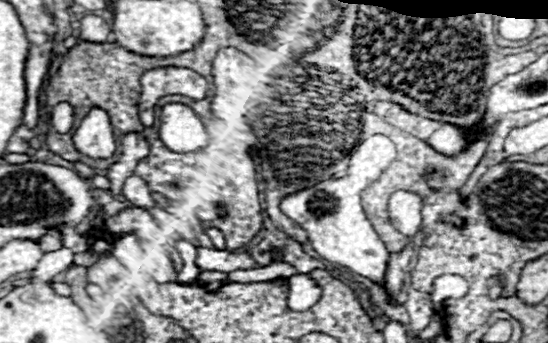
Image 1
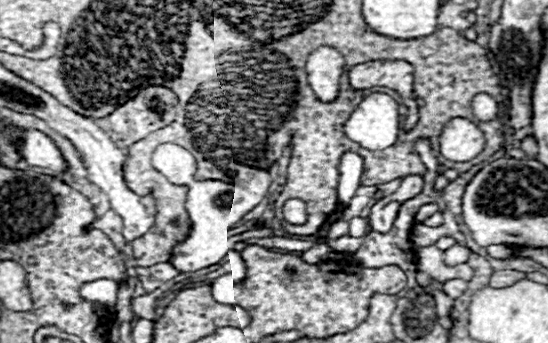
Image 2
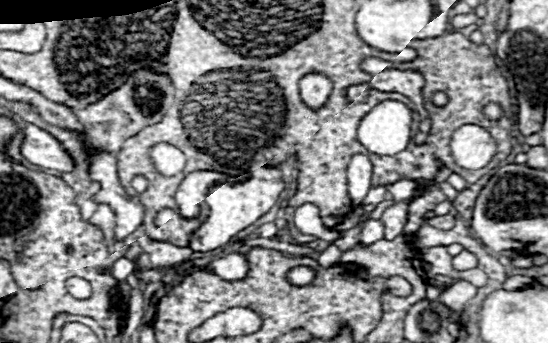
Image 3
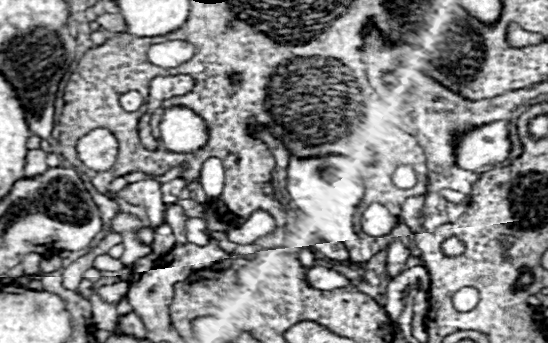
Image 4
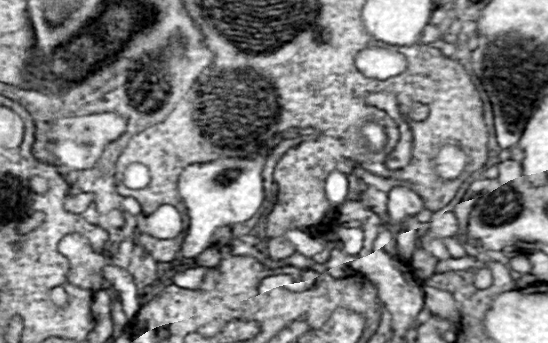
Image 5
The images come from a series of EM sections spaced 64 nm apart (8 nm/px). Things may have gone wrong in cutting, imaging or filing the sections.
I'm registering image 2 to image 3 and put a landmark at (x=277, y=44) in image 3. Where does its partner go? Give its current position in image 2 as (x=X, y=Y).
(x=288, y=25)

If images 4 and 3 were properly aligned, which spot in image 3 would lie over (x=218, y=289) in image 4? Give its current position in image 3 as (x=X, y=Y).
(x=335, y=286)

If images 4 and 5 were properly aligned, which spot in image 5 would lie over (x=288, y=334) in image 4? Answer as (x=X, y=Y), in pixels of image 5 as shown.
(x=258, y=324)

